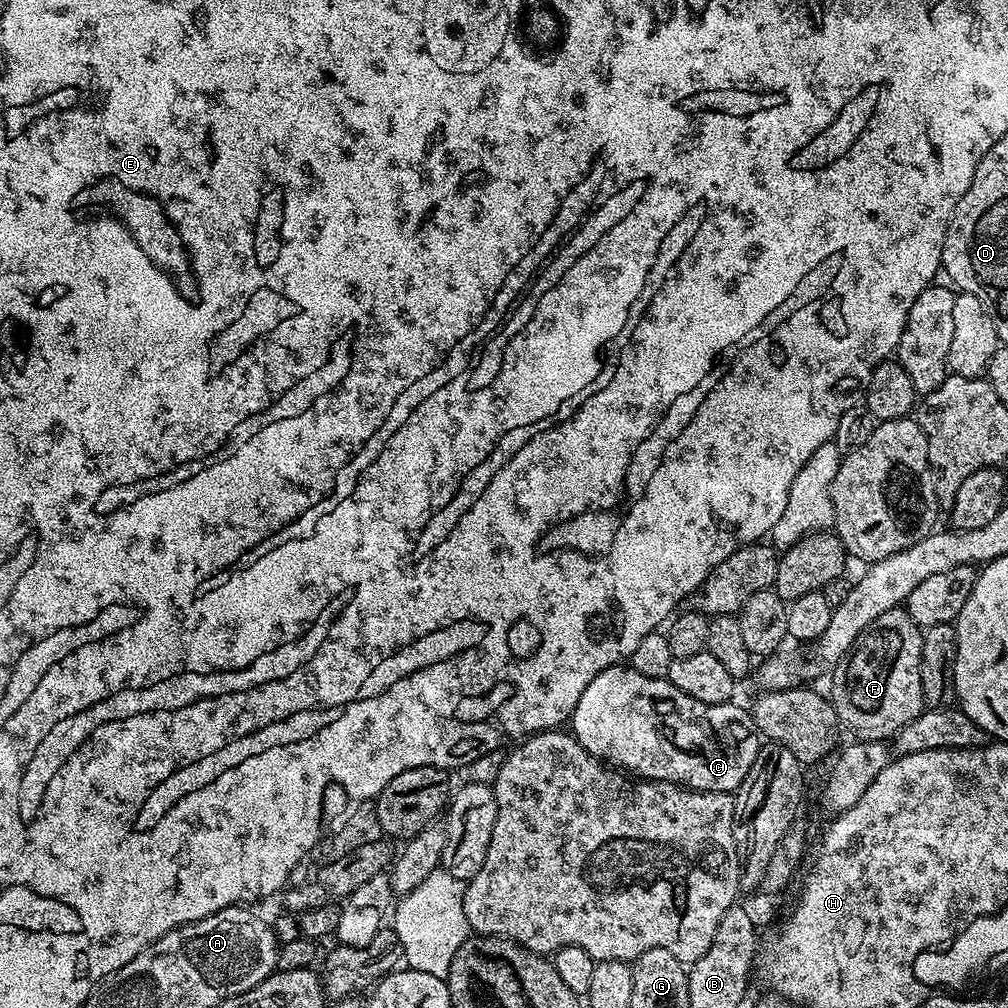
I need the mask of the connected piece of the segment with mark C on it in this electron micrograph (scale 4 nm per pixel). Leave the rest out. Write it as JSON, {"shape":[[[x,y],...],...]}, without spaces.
{"shape":[[[613,666],[602,670],[582,690],[578,706],[572,712],[570,732],[590,754],[608,766],[615,766],[645,781],[668,781],[698,792],[735,793],[746,778],[758,754],[762,737],[752,721],[747,707],[739,708],[736,702],[707,704],[682,694],[667,678],[646,678],[631,666]]]}

